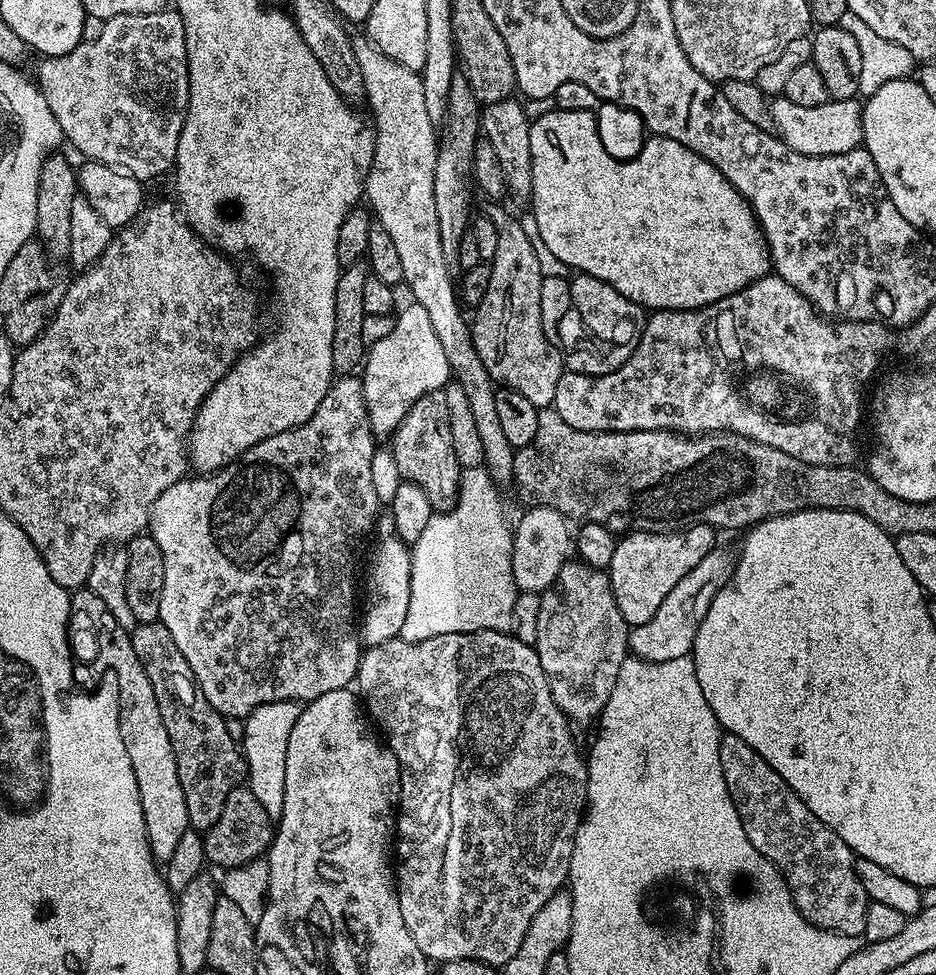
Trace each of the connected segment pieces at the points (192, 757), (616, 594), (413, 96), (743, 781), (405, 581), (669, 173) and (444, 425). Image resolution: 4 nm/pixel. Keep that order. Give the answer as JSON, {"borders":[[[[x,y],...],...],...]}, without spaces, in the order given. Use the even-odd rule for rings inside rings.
{"borders":[[[[163,622],[137,624],[130,635],[134,654],[138,654],[138,662],[142,662],[142,670],[146,670],[150,686],[154,686],[158,711],[162,713],[166,734],[170,734],[170,746],[174,746],[178,782],[182,782],[182,794],[186,794],[188,823],[197,830],[212,828],[218,822],[218,814],[222,814],[222,806],[226,806],[230,790],[238,784],[236,767],[241,767],[242,752],[237,737],[232,737],[229,721],[202,694],[190,662],[178,650],[178,642],[170,638],[170,630]]],[[[694,524],[679,532],[661,532],[649,530],[646,532],[629,531],[621,535],[616,542],[614,558],[610,558],[606,569],[608,581],[612,587],[612,597],[622,614],[622,618],[630,626],[650,622],[662,604],[662,598],[674,590],[706,554],[717,547],[717,529],[709,524]]],[[[357,39],[353,46],[357,55],[359,69],[362,70],[364,83],[364,100],[372,111],[371,123],[376,134],[376,149],[372,165],[368,171],[368,178],[364,182],[364,196],[371,215],[390,234],[395,248],[398,250],[398,259],[402,262],[402,274],[406,288],[412,291],[411,299],[425,308],[430,323],[442,341],[442,350],[446,353],[446,362],[450,362],[452,376],[455,383],[466,390],[466,399],[470,402],[470,410],[474,410],[474,423],[478,426],[478,438],[482,438],[484,451],[483,467],[487,468],[489,476],[497,485],[503,486],[512,480],[514,466],[514,449],[506,440],[505,433],[498,422],[498,413],[495,409],[497,389],[472,344],[472,330],[469,321],[464,320],[460,313],[460,304],[456,301],[456,288],[452,285],[450,265],[442,254],[442,238],[438,234],[438,214],[434,210],[434,166],[436,165],[436,150],[438,147],[438,128],[430,122],[430,114],[426,114],[426,90],[422,90],[422,78],[419,72],[410,70],[384,54],[367,39]]],[[[727,734],[721,735],[720,761],[722,762],[722,778],[726,778],[726,790],[730,794],[734,806],[738,810],[738,818],[746,830],[746,838],[750,838],[754,850],[758,850],[758,854],[762,854],[766,857],[766,859],[775,866],[777,872],[784,877],[784,881],[788,883],[792,901],[795,902],[798,911],[801,912],[805,919],[810,921],[815,928],[825,928],[827,932],[840,932],[843,936],[860,936],[866,926],[866,910],[868,909],[870,901],[866,894],[866,890],[862,890],[862,884],[854,867],[854,853],[848,849],[846,842],[842,842],[842,838],[838,838],[838,834],[834,834],[832,829],[825,826],[825,824],[823,824],[823,822],[805,806],[802,802],[802,798],[798,798],[798,794],[794,794],[794,790],[790,790],[790,786],[786,786],[786,782],[783,778],[781,778],[778,773],[776,773],[774,769],[754,751],[754,749],[750,746],[746,746],[746,744],[737,736],[729,736]]],[[[395,535],[384,536],[372,552],[372,596],[363,597],[362,619],[358,624],[361,641],[371,646],[397,639],[406,619],[404,611],[412,597],[412,552]]],[[[551,110],[552,112],[544,112],[540,117],[531,121],[532,129],[530,130],[530,158],[532,159],[532,199],[530,201],[531,215],[536,218],[536,225],[538,226],[538,234],[542,234],[542,242],[546,242],[550,254],[554,254],[554,258],[560,261],[569,268],[575,270],[577,273],[593,276],[602,282],[606,282],[610,286],[614,286],[614,290],[618,290],[618,294],[622,294],[626,298],[630,298],[635,304],[639,304],[645,310],[667,310],[669,312],[681,312],[687,308],[705,308],[707,304],[713,304],[722,299],[723,296],[729,296],[735,292],[741,292],[748,284],[753,284],[756,280],[761,280],[764,276],[769,275],[770,261],[768,259],[768,245],[764,242],[764,233],[761,232],[759,224],[756,223],[756,216],[752,212],[747,202],[738,194],[738,190],[734,190],[734,186],[730,186],[730,182],[726,182],[726,178],[715,168],[710,162],[706,162],[706,158],[702,158],[698,154],[694,154],[694,150],[690,150],[686,146],[682,146],[678,142],[674,142],[665,136],[649,135],[644,141],[644,146],[637,156],[632,160],[616,160],[610,156],[603,149],[602,142],[599,140],[599,134],[596,132],[596,117],[591,112],[579,112],[578,110],[570,110],[569,112],[562,112],[559,110]]],[[[443,390],[427,392],[402,418],[396,431],[390,437],[390,448],[394,454],[394,462],[398,462],[398,474],[401,481],[418,486],[426,498],[430,498],[430,506],[437,513],[443,514],[456,504],[460,493],[461,467],[458,458],[454,458],[454,446],[450,438],[448,411],[446,410],[446,394]]]]}

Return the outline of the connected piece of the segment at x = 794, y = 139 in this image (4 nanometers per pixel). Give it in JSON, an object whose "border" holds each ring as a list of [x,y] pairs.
{"border":[[[783,98],[771,101],[772,128],[787,148],[807,156],[842,154],[861,147],[864,138],[862,104],[859,99],[834,100],[829,98],[822,106],[794,106]]]}

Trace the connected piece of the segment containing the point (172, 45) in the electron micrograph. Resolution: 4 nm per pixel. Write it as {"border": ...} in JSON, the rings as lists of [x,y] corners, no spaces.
{"border":[[[165,10],[154,14],[122,14],[118,18],[110,18],[104,21],[102,30],[95,33],[91,38],[85,39],[74,50],[70,50],[61,56],[49,56],[41,59],[36,68],[35,83],[39,92],[45,98],[45,104],[52,111],[52,117],[58,122],[60,135],[65,141],[68,140],[81,152],[85,161],[94,164],[105,164],[132,176],[138,181],[149,182],[156,180],[163,172],[171,173],[176,163],[176,151],[178,150],[178,138],[182,134],[182,126],[188,117],[188,51],[186,50],[186,30],[184,19],[175,10]]]}

